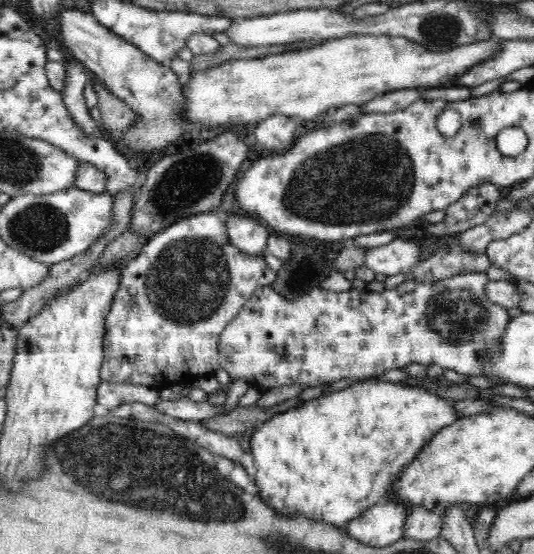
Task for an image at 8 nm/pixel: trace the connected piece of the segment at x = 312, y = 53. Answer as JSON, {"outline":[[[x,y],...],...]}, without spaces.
{"outline":[[[362,34],[338,39],[327,39],[314,46],[285,53],[268,55],[261,59],[232,59],[221,62],[203,71],[191,73],[184,78],[186,84],[187,106],[183,115],[191,124],[201,124],[204,128],[234,124],[240,122],[260,122],[274,115],[288,117],[298,116],[302,120],[321,118],[325,113],[345,104],[362,105],[377,96],[408,88],[420,86],[444,86],[456,76],[460,78],[466,71],[480,63],[487,62],[499,54],[502,40],[486,38],[472,44],[457,45],[456,48],[446,49],[448,52],[436,52],[434,49],[424,49],[422,44],[404,36],[388,36],[384,34]]]}

